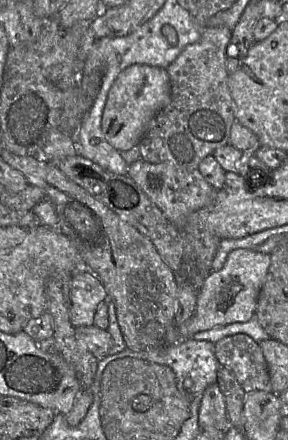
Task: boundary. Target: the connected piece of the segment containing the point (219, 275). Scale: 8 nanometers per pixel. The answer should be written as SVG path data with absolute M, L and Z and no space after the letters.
M245 248L230 252L220 270L210 272L198 292L194 314L177 327L180 340L192 338L200 331L235 322L247 322L255 314L261 287L271 263L270 254Z

